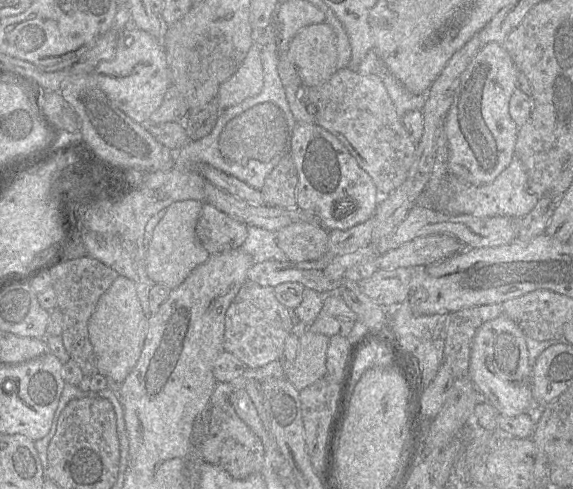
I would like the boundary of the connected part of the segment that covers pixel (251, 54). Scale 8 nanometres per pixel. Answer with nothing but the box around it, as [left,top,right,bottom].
[216,45,264,110]

